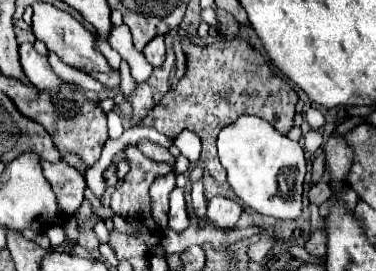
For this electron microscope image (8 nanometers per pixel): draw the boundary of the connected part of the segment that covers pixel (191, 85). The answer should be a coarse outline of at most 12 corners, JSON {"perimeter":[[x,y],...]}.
{"perimeter":[[241,37],[185,43],[185,75],[141,125],[215,147],[241,115],[287,135],[297,93]]}

